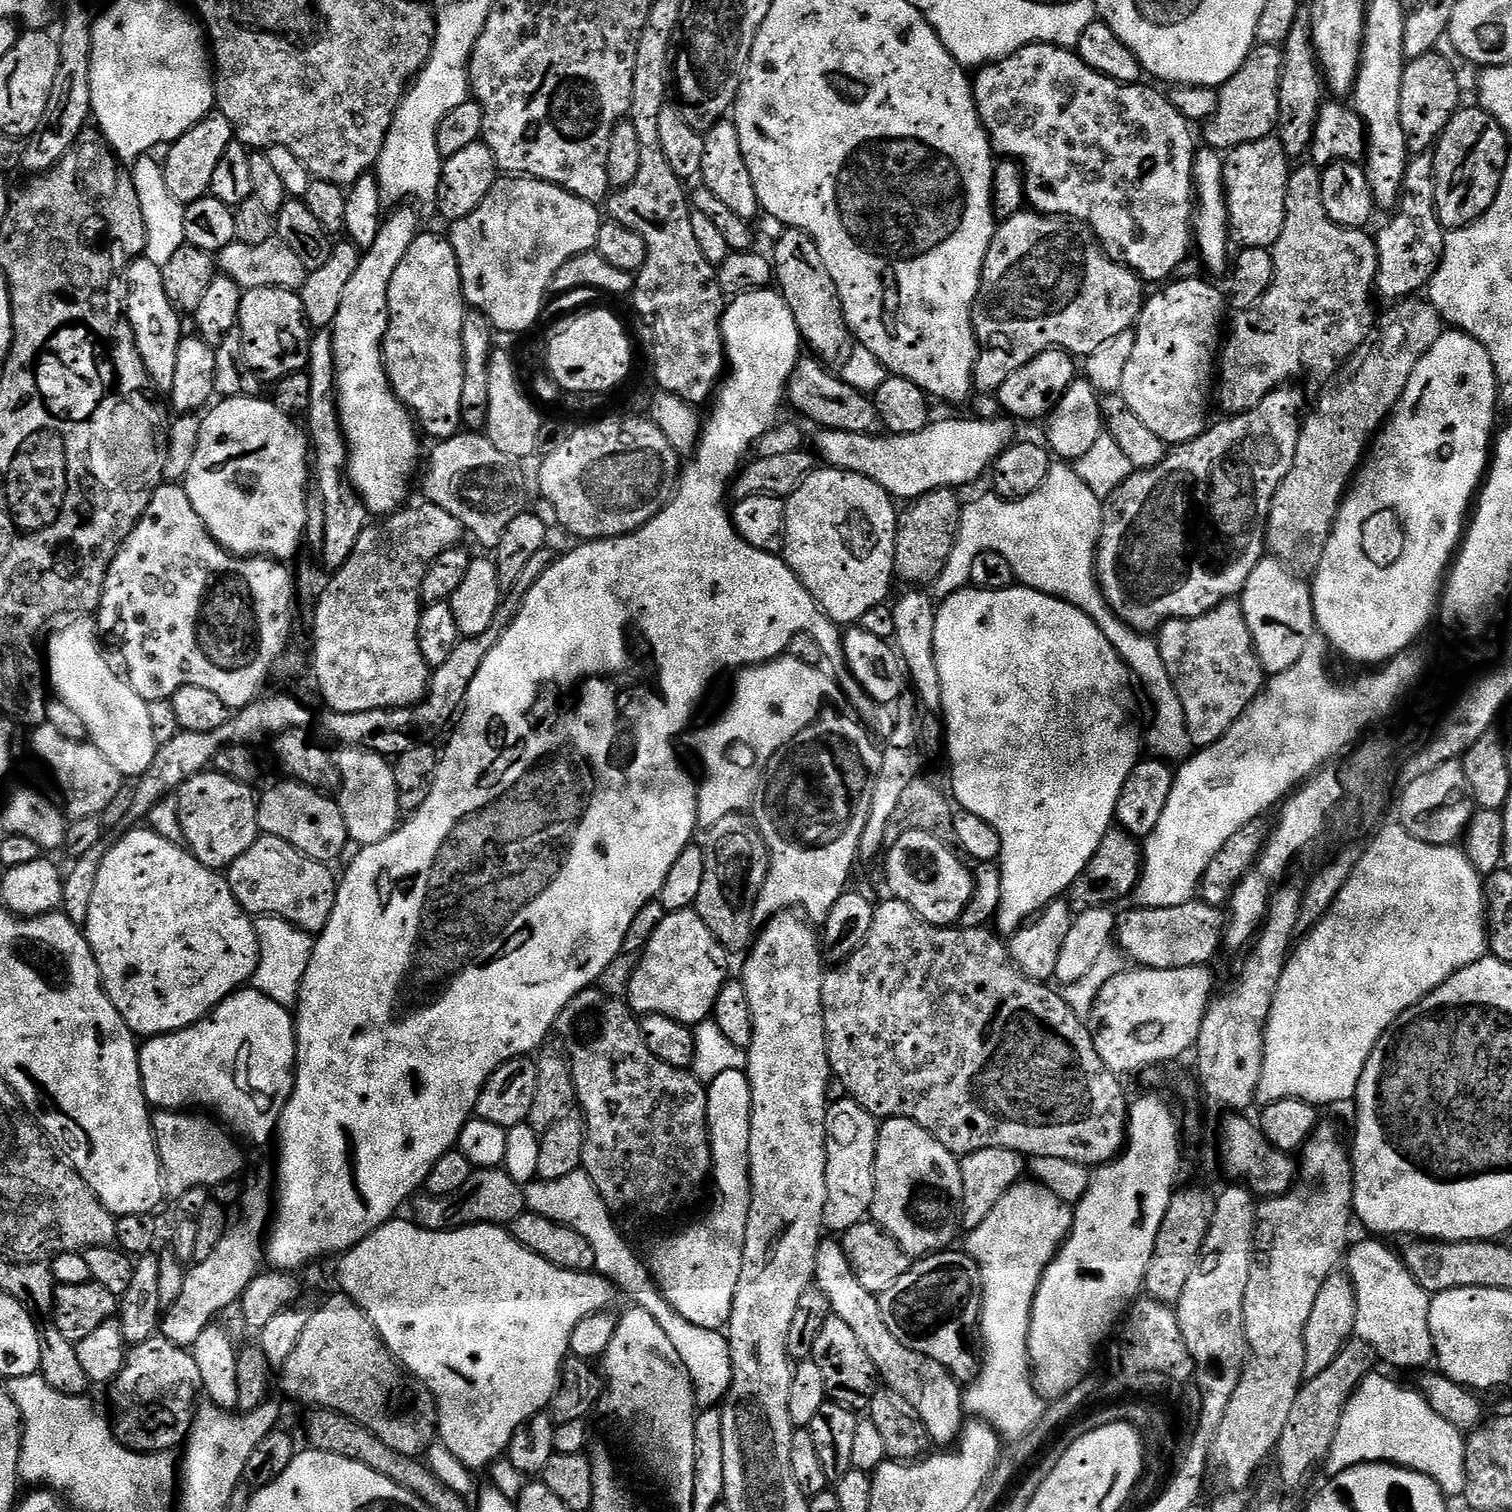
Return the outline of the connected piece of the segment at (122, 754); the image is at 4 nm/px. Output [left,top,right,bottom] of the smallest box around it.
[46,624,158,778]

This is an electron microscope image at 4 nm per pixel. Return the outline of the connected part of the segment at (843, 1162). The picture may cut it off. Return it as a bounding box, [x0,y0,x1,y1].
[824,1098,878,1234]

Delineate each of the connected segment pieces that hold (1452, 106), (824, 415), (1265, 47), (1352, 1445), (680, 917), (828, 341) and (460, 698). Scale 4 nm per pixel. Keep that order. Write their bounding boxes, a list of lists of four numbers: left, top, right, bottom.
[[1402,50,1462,154],[787,355,881,435],[1203,44,1284,154],[1326,1374,1466,1497],[626,907,730,1026],[770,228,854,365],[320,599,519,758]]

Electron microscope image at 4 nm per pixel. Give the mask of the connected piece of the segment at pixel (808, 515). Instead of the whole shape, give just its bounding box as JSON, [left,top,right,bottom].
[782,466,896,625]

